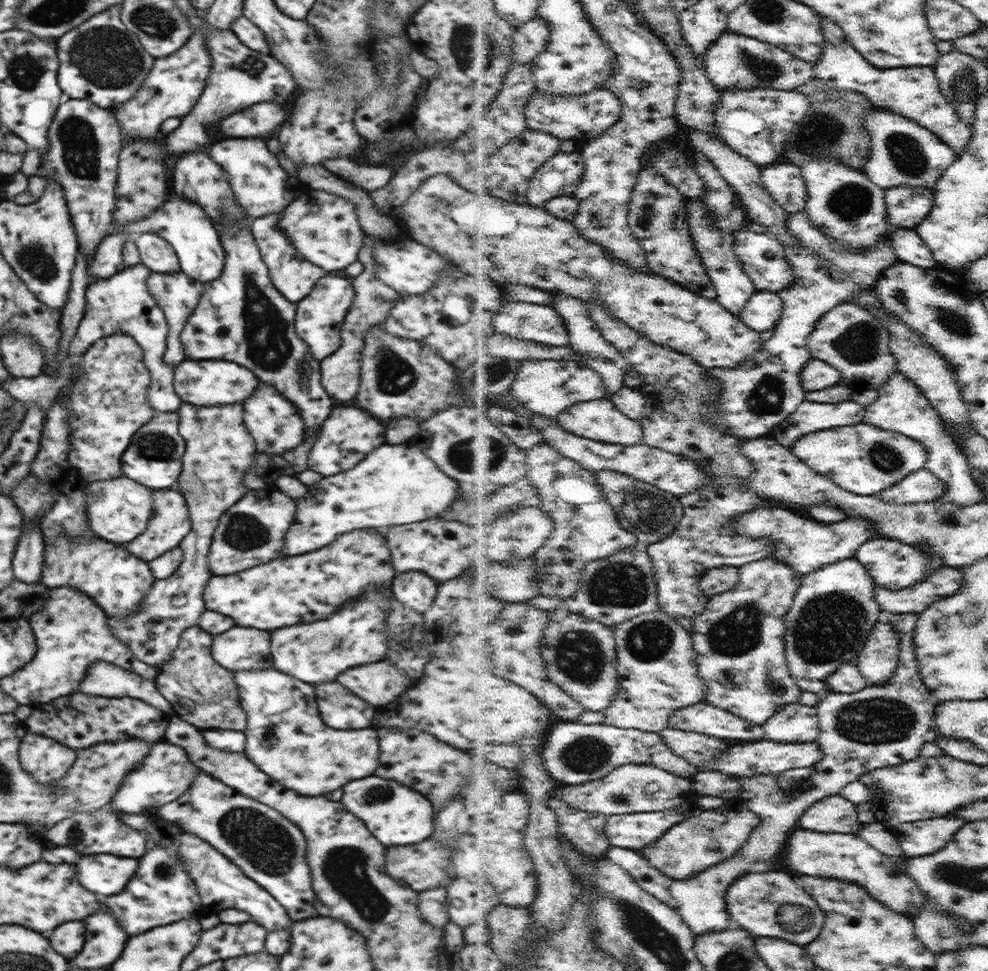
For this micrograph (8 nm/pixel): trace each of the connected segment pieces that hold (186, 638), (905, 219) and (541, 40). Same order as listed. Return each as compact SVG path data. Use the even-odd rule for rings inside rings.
M197 624L180 633L178 646L171 657L158 668L155 684L160 694L170 702L180 720L199 730L238 730L247 728L246 711L239 701L233 671L220 666L211 653L213 635Z
M895 186L887 190L891 227L917 229L933 206L933 191L926 186Z
M541 16L523 24L515 38L516 64L531 64L549 48L552 42L550 23Z

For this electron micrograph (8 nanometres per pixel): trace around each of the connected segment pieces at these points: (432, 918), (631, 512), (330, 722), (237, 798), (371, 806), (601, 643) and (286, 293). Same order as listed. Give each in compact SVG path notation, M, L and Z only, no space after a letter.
M437 886L425 891L419 891L417 909L419 915L432 926L444 929L449 916L446 906L447 888Z
M601 470L596 474L602 486L605 487L614 509L618 512L621 523L626 530L637 534L640 542L647 545L660 542L672 536L673 531L681 524L685 506L676 494L662 490L656 484L628 477L627 474L615 470Z
M326 682L316 686L318 711L324 725L336 730L360 730L370 726L374 718L374 708L336 682Z
M204 771L198 772L189 789L172 802L160 807L157 815L176 823L182 830L208 842L214 850L226 855L242 872L269 892L284 908L292 920L314 918L315 892L312 886L311 870L306 862L306 838L293 822L283 817L277 810L240 794L227 784L212 778Z
M378 776L360 778L348 782L344 788L342 804L346 810L356 816L368 826L368 830L384 844L384 846L406 846L426 840L434 830L434 808L432 804L418 792L398 784L388 782Z
M562 606L551 613L551 625L545 638L549 677L577 698L586 710L605 712L621 692L617 646L617 633L613 627Z
M273 212L272 214L252 219L250 230L252 230L252 236L254 236L254 242L258 246L262 261L268 268L272 284L276 286L282 297L296 304L306 298L312 292L318 279L328 275L328 272L312 264L312 262L306 261L302 255L298 254L298 250L294 249L294 245L286 239L282 229L278 227L277 222L280 215L281 212Z

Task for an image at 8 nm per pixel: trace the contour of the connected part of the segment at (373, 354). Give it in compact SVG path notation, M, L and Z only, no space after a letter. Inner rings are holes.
M383 324L371 326L364 335L361 350L358 406L381 421L412 417L419 422L454 406L468 406L459 392L459 371L442 360L434 348L411 338L400 338L384 330Z

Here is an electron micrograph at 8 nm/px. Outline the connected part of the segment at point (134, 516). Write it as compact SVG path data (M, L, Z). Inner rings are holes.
M126 476L110 480L91 481L84 488L86 498L87 524L95 536L118 545L134 540L142 534L151 517L153 489Z

